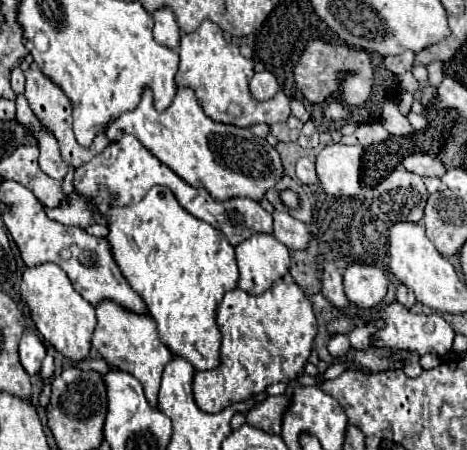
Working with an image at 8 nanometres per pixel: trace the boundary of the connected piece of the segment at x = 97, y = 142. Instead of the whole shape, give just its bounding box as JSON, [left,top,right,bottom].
[25,64,109,168]

